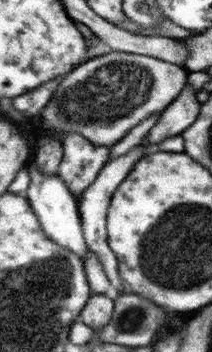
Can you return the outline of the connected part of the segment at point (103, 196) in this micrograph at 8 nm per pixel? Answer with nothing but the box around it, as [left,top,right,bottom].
[77,144,151,292]

